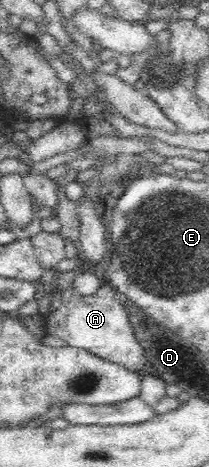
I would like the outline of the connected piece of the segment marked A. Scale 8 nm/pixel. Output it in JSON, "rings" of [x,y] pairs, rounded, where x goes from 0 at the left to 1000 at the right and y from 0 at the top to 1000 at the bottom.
{"rings":[[[517,610],[478,612],[464,625],[426,634],[392,634],[349,617],[321,617],[292,621],[287,655],[225,672],[215,713],[297,726],[325,743],[407,747],[459,764],[660,797],[699,782],[699,758],[636,711],[627,675]]]}

